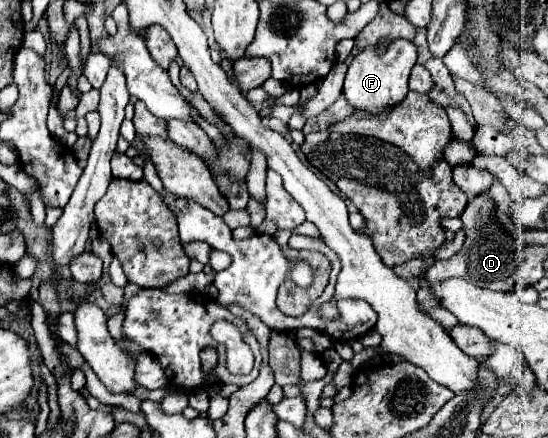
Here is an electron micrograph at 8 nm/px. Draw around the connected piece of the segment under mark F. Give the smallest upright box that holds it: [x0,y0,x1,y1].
[342,38,418,114]

